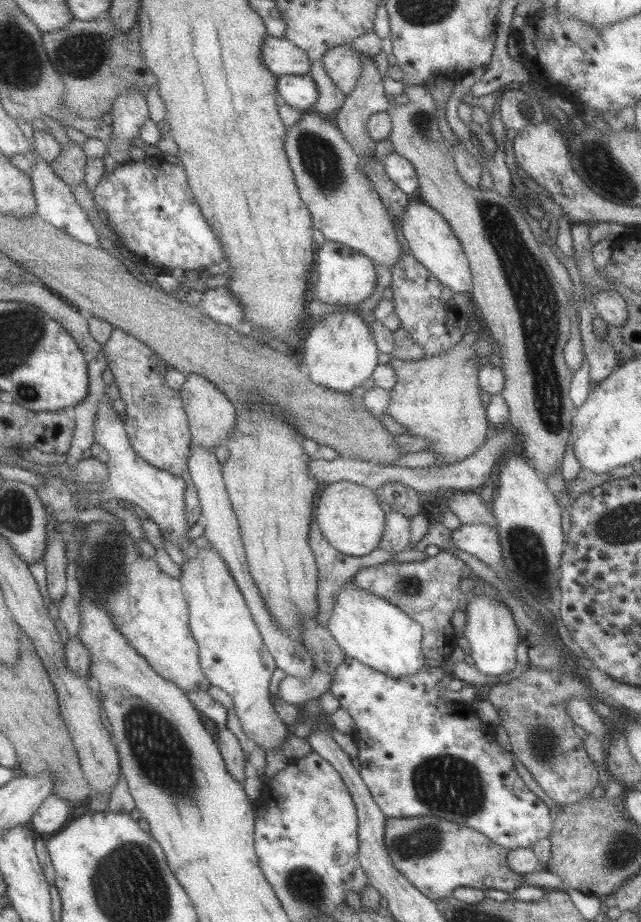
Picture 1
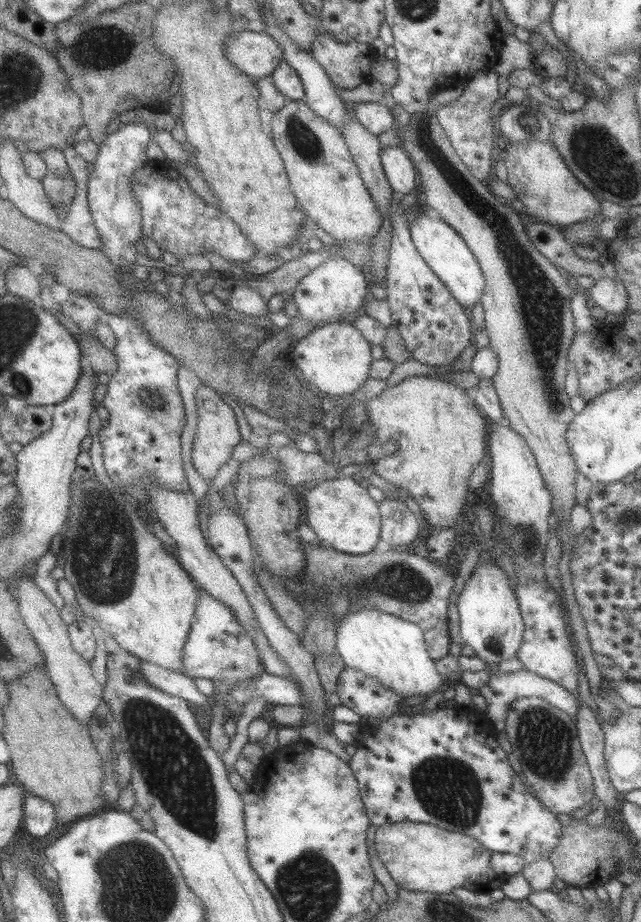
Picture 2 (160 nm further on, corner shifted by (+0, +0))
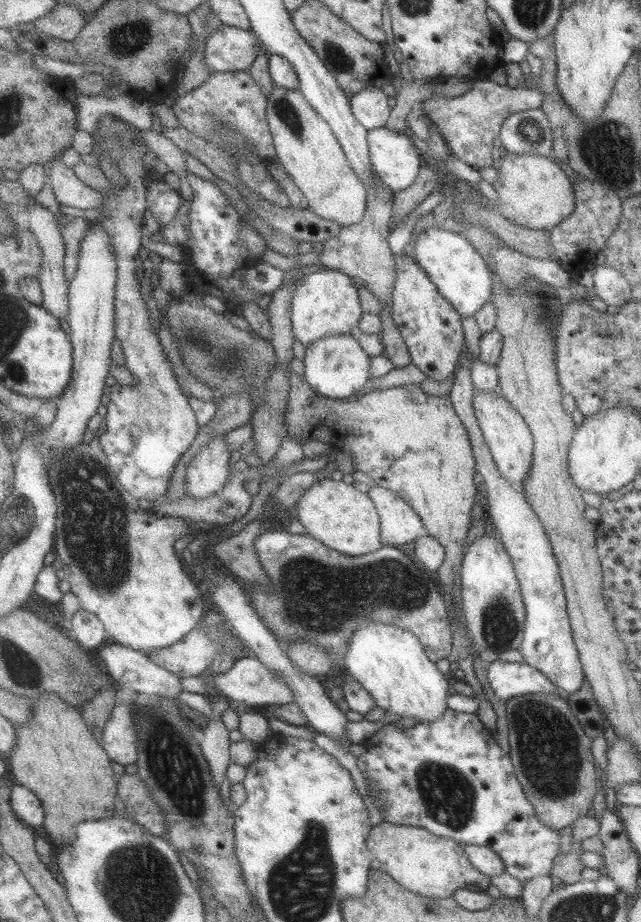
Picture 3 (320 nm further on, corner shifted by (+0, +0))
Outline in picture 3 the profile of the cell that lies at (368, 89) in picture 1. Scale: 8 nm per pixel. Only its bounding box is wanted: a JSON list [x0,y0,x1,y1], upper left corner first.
[315,173,396,308]

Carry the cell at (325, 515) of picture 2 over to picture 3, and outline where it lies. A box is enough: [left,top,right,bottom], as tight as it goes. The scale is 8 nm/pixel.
[295,478,382,555]

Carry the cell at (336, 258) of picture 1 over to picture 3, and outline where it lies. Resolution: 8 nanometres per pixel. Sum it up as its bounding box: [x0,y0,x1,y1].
[291,269,362,347]

